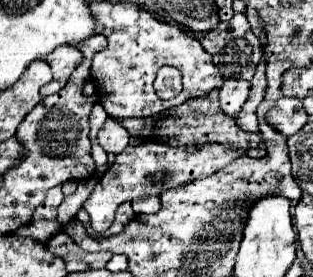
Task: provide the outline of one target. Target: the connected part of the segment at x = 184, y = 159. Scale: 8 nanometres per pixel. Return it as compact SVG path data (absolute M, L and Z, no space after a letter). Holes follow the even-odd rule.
M141 141L139 145L127 147L123 153L117 155L115 163L107 169L103 179L95 185L95 191L89 195L89 199L83 203L83 209L87 209L91 217L91 227L95 231L107 231L113 223L115 211L121 203L133 201L139 197L157 197L167 189L181 187L189 181L195 181L199 177L209 177L217 169L223 169L237 157L245 155L245 151L227 149L225 145L193 145L193 147L171 147L167 143L157 141ZM161 173L161 181L153 181L153 177Z

